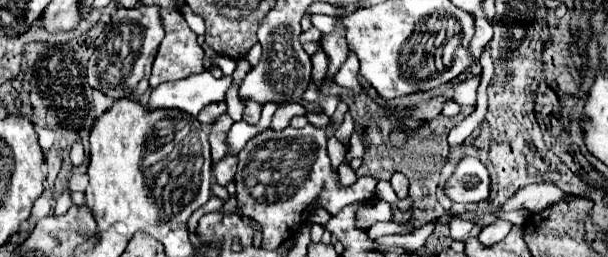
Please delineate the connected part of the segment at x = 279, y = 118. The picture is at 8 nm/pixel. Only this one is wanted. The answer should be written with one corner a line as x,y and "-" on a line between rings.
287,103
287,105
279,105
277,111
273,113
273,119
271,119
271,129
273,131
279,131
279,129
287,129
289,127
289,121
293,117
299,117
299,115
305,115
305,107
303,105
297,105
297,103

